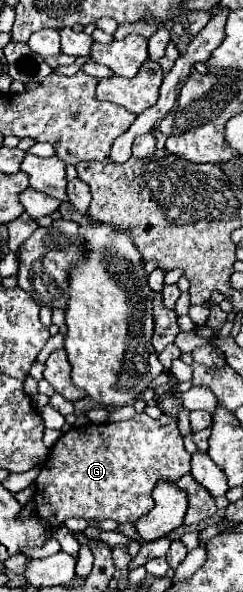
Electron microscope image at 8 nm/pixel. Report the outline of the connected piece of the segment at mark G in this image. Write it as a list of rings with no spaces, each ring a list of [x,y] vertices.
[[[139,413],[133,419],[119,423],[103,423],[103,425],[81,425],[73,427],[69,433],[63,433],[59,441],[49,451],[49,457],[39,471],[37,491],[35,491],[35,507],[37,515],[47,521],[53,529],[59,527],[67,517],[83,517],[83,519],[115,519],[119,523],[135,523],[139,517],[153,509],[151,491],[159,479],[175,481],[181,475],[189,473],[191,455],[185,451],[183,435],[179,433],[177,417],[161,415],[161,419],[151,419],[147,413]]]

